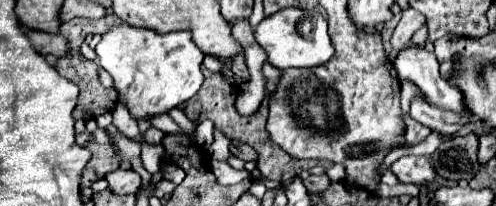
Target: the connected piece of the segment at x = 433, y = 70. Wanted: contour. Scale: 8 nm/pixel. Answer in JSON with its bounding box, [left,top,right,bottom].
[394,41,464,113]

